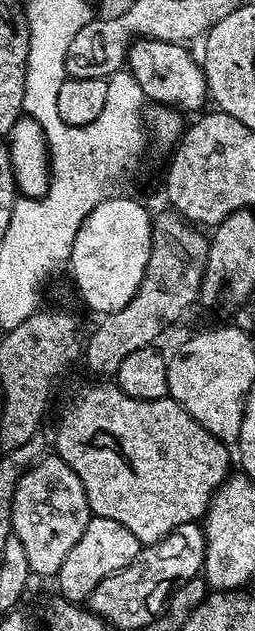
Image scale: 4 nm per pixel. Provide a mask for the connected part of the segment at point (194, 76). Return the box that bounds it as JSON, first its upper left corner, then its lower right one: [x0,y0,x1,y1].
[126,38,209,113]

